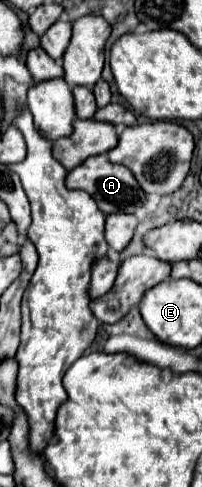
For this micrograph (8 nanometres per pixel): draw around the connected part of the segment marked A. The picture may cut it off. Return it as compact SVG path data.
M107 155L89 157L83 165L75 167L73 171L69 171L65 183L67 183L69 189L83 189L83 191L87 191L97 201L99 209L105 215L111 215L111 213L135 213L135 209L139 205L143 205L143 201L147 197L141 191L139 183L135 183L135 177L131 175L131 171L127 167L123 167L123 165L109 163Z

